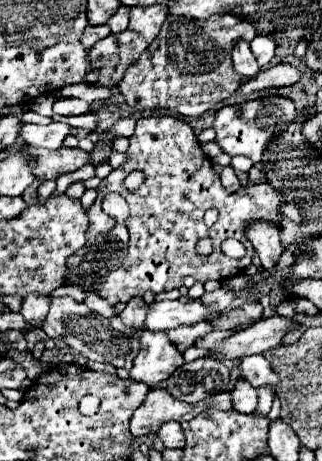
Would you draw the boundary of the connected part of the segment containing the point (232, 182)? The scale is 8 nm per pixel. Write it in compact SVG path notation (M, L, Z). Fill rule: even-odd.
M225 166L223 168L223 186L229 190L229 192L235 192L235 190L239 190L239 178L235 176L235 170L231 168L231 166Z

